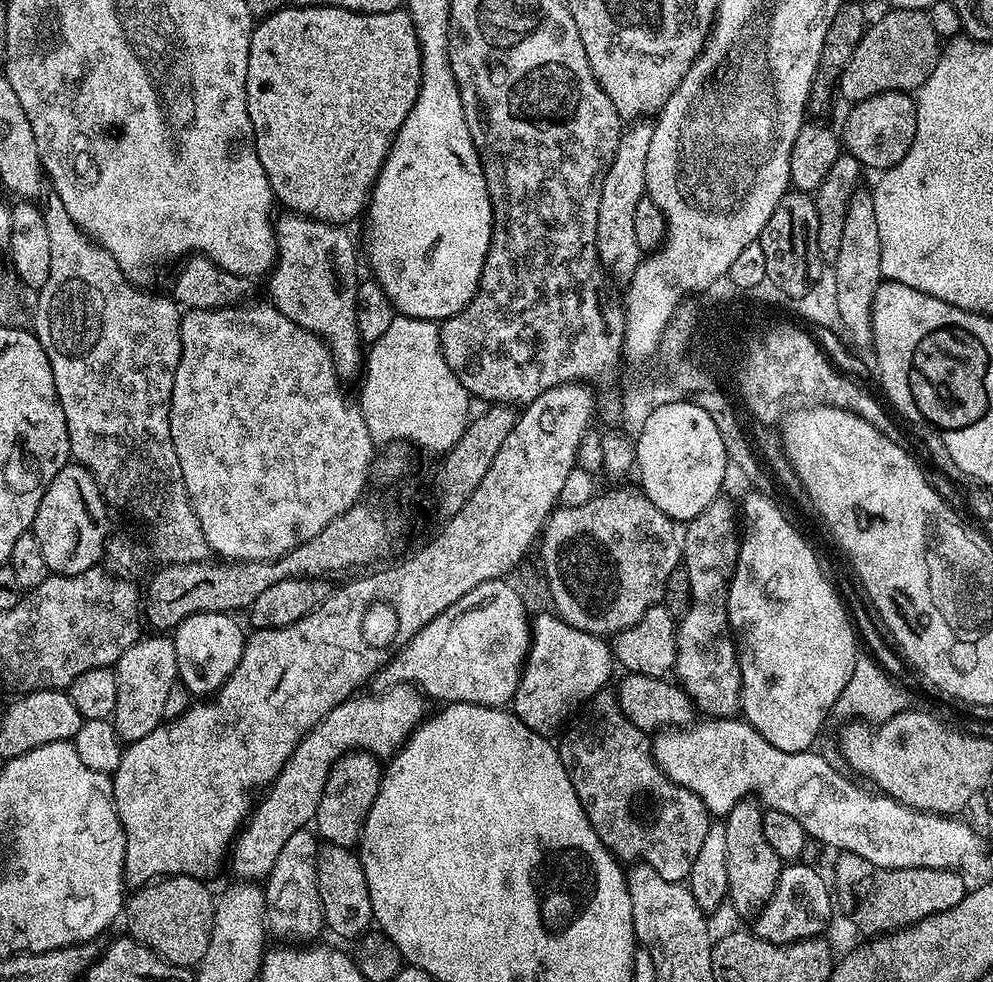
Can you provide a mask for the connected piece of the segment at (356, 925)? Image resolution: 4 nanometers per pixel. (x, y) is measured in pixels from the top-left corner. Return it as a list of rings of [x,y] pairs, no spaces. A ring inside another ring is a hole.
[[[327,842],[319,845],[316,854],[318,894],[324,907],[324,923],[327,931],[344,940],[355,941],[373,927],[374,917],[370,890],[366,886],[366,874],[360,857],[351,848],[343,848]]]

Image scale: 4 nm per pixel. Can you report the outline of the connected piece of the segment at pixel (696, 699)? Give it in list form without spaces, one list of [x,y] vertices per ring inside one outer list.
[[[721,494],[714,502],[710,502],[710,506],[706,506],[706,510],[702,510],[702,514],[698,514],[692,520],[687,521],[685,532],[682,532],[682,564],[686,569],[688,567],[688,584],[692,587],[692,605],[684,612],[684,617],[679,617],[676,625],[676,666],[674,669],[675,679],[681,688],[684,689],[686,695],[691,698],[693,705],[697,709],[700,708],[708,718],[732,718],[740,712],[740,663],[736,657],[736,641],[732,634],[732,629],[728,626],[728,582],[732,579],[734,570],[736,569],[736,559],[738,558],[738,550],[740,549],[740,538],[742,535],[741,525],[738,523],[738,508],[727,500],[727,495]]]

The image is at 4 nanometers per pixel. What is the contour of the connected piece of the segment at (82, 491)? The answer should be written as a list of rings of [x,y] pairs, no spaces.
[[[69,462],[50,482],[46,494],[42,494],[42,502],[38,502],[38,514],[31,526],[32,533],[38,538],[38,546],[42,546],[42,558],[46,558],[49,573],[57,576],[73,576],[97,567],[106,556],[108,533],[109,505],[106,503],[98,482],[92,477],[91,468],[83,468],[81,464]]]

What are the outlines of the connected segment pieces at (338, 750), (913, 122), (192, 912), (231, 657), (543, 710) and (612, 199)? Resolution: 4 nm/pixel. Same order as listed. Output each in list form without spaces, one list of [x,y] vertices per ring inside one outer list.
[[[397,684],[385,687],[380,691],[384,692],[378,693],[377,696],[360,697],[360,694],[356,694],[343,700],[300,739],[294,754],[290,754],[286,766],[282,766],[278,778],[264,794],[268,796],[261,795],[259,797],[258,803],[253,807],[244,827],[240,829],[230,849],[230,864],[232,860],[232,868],[240,875],[237,877],[241,881],[263,881],[270,874],[270,870],[274,870],[274,862],[278,858],[279,852],[282,851],[282,846],[286,846],[290,834],[307,829],[315,821],[318,802],[322,802],[322,790],[326,786],[326,778],[329,777],[330,770],[337,760],[343,758],[348,752],[358,751],[368,752],[377,758],[391,758],[404,747],[404,743],[408,741],[409,736],[419,724],[424,723],[426,697],[419,688]]]
[[[884,91],[857,101],[851,108],[840,136],[845,151],[858,158],[861,167],[881,172],[893,168],[909,153],[917,133],[916,104],[909,93]]]
[[[165,876],[135,889],[122,909],[123,919],[128,919],[127,935],[178,966],[199,965],[206,946],[210,946],[216,913],[214,895],[204,884],[203,879],[194,876]]]
[[[203,612],[183,619],[173,629],[177,679],[186,686],[189,695],[196,698],[213,695],[241,660],[246,632],[232,620],[235,619],[228,619],[225,613]]]
[[[548,612],[535,613],[531,621],[532,643],[510,705],[522,723],[541,734],[552,734],[572,711],[587,705],[595,692],[605,691],[604,683],[614,669],[614,652],[607,639],[578,630]]]
[[[632,122],[621,131],[618,150],[614,150],[614,158],[602,182],[602,198],[598,202],[596,249],[605,273],[611,279],[613,276],[621,282],[632,279],[634,270],[642,259],[640,239],[638,234],[634,234],[634,210],[638,210],[638,202],[646,195],[646,154],[650,151],[652,130],[651,123]]]

